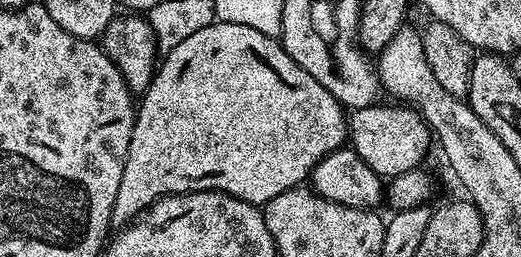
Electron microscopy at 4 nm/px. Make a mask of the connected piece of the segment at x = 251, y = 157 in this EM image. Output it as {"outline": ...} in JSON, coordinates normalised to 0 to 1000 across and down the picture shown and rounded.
{"outline":[[[415,82],[315,202],[286,339],[269,374],[213,872],[230,891],[303,774],[365,743],[424,743],[505,798],[551,735],[580,724],[620,611],[664,556],[664,420],[574,257],[526,140],[497,128],[482,97]]]}

